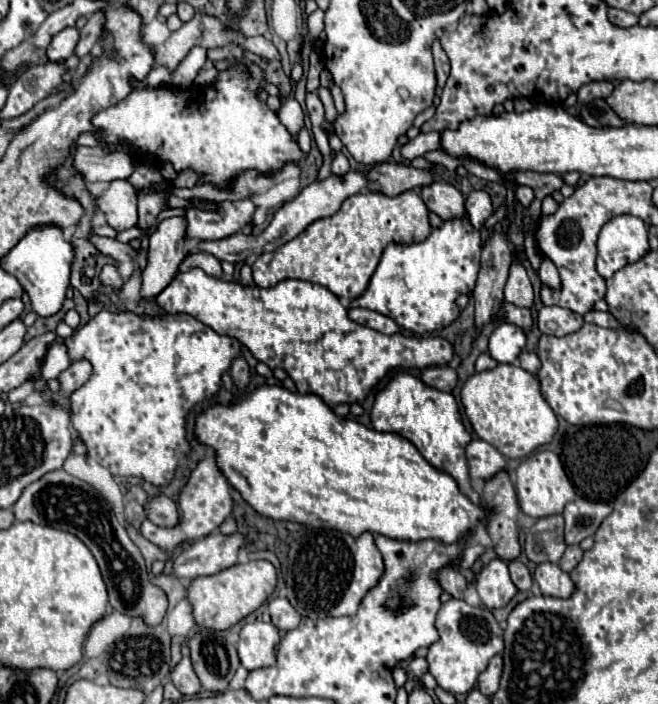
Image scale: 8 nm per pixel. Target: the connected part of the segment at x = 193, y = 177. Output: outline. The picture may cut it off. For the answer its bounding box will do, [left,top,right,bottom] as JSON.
[173,168,199,186]

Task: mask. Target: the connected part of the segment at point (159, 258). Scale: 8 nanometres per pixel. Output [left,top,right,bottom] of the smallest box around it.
[141,216,185,298]

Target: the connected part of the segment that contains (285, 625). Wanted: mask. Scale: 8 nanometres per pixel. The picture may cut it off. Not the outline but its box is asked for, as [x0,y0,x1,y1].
[269,598,299,630]

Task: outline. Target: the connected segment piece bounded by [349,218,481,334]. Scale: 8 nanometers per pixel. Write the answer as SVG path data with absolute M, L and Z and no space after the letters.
M453 218L443 222L441 228L433 230L431 236L417 244L389 244L383 252L383 258L375 270L375 274L369 280L367 290L357 296L349 308L369 308L379 314L385 314L393 318L403 330L413 334L431 334L435 330L441 330L443 326L451 324L459 316L459 308L455 304L455 298L459 294L471 294L477 280L479 270L479 256L481 256L481 238L479 232L471 226L467 218Z

